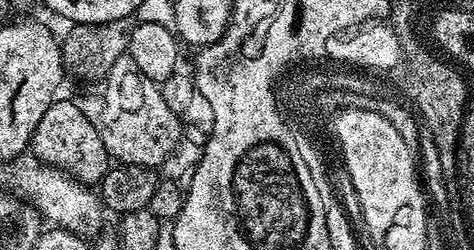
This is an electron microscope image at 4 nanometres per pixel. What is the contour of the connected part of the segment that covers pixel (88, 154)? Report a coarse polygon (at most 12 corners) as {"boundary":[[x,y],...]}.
{"boundary":[[72,100],[42,114],[30,145],[42,164],[99,185],[100,129]]}

